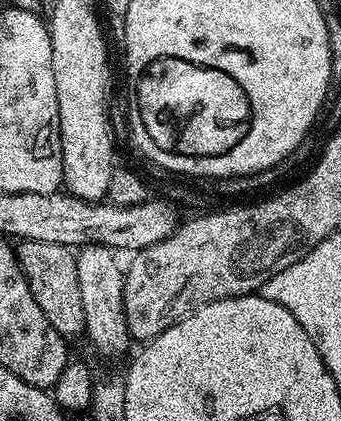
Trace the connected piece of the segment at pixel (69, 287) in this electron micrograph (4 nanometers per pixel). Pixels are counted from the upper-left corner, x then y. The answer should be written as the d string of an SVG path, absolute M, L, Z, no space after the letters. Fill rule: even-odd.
M22 240L18 244L19 268L27 278L29 289L41 305L41 313L49 317L49 325L68 341L85 331L85 309L81 309L81 285L77 281L76 252L65 245L49 245L49 241Z

